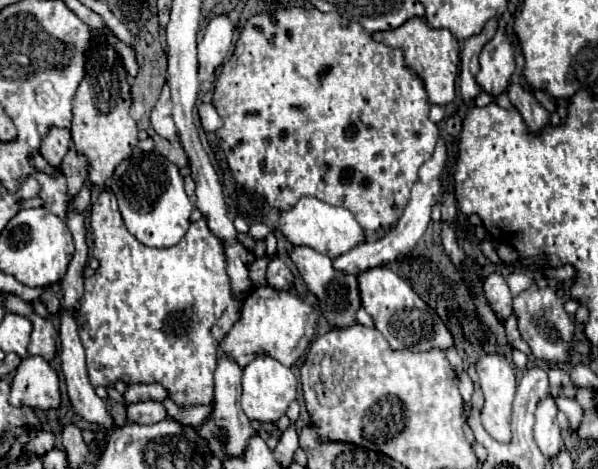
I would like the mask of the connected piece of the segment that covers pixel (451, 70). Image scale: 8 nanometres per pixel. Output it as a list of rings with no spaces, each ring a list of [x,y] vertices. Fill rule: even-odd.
[[[410,18],[400,28],[394,28],[388,32],[374,32],[372,38],[386,46],[404,50],[406,64],[410,68],[414,68],[420,74],[420,78],[424,80],[428,100],[432,104],[444,106],[454,100],[456,76],[458,76],[458,66],[460,66],[460,44],[448,28],[432,28],[432,26],[428,26],[428,22],[424,18]]]

